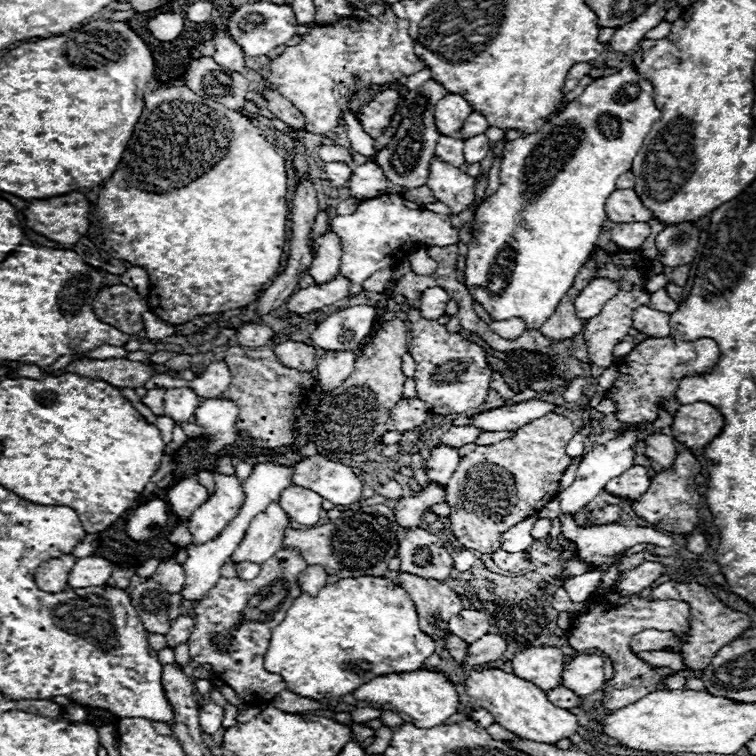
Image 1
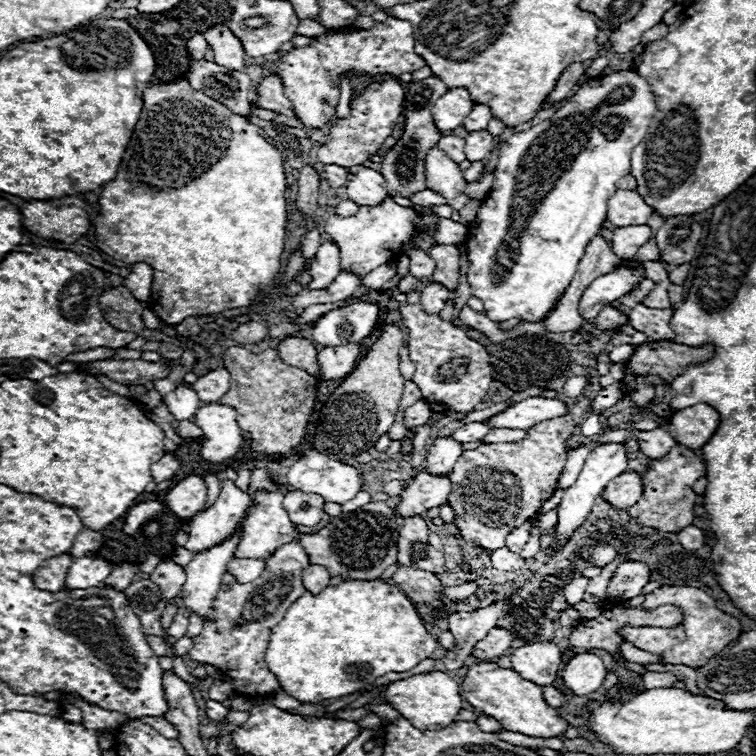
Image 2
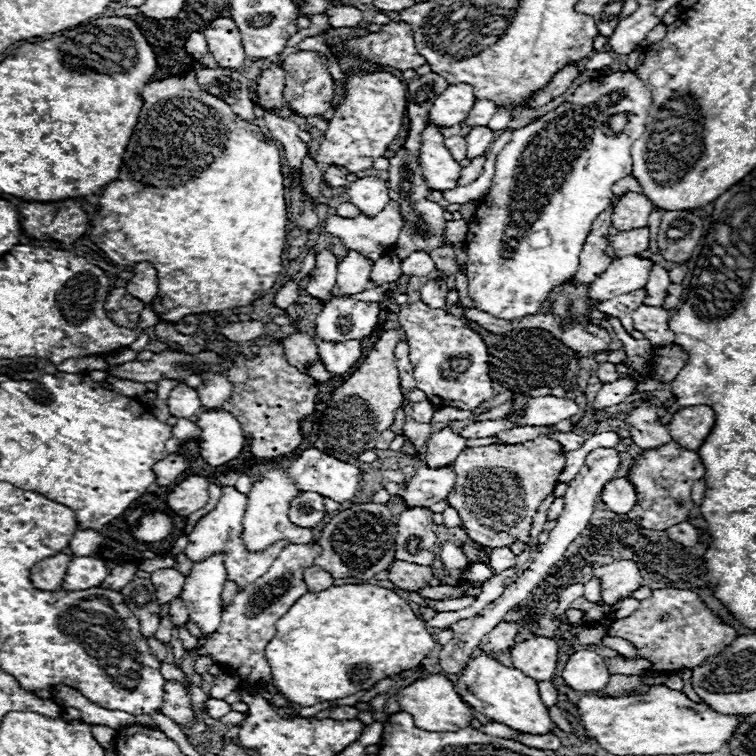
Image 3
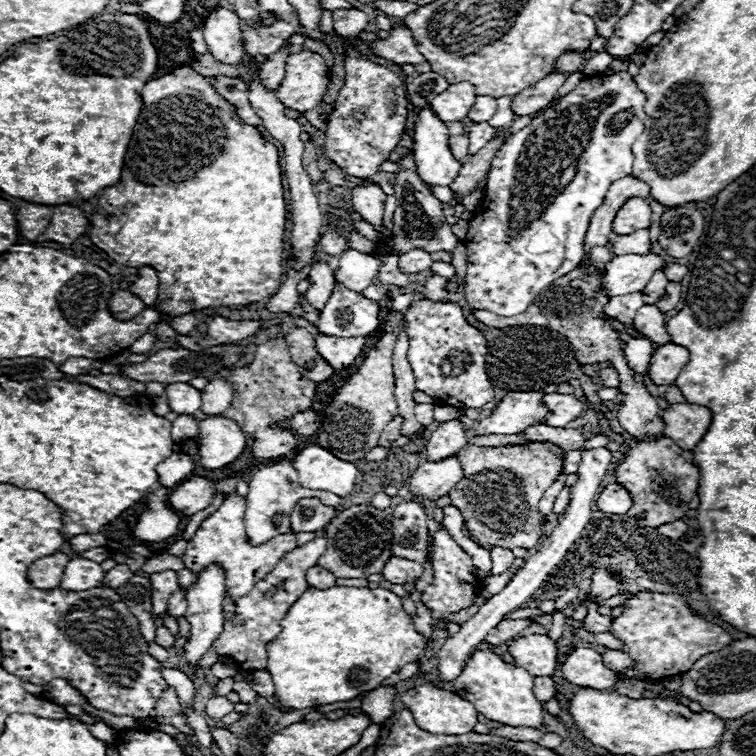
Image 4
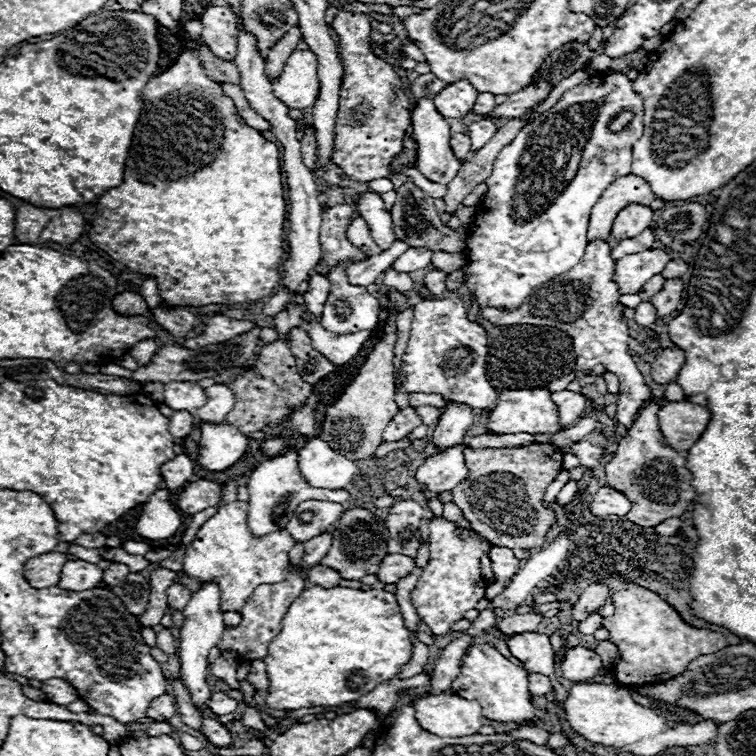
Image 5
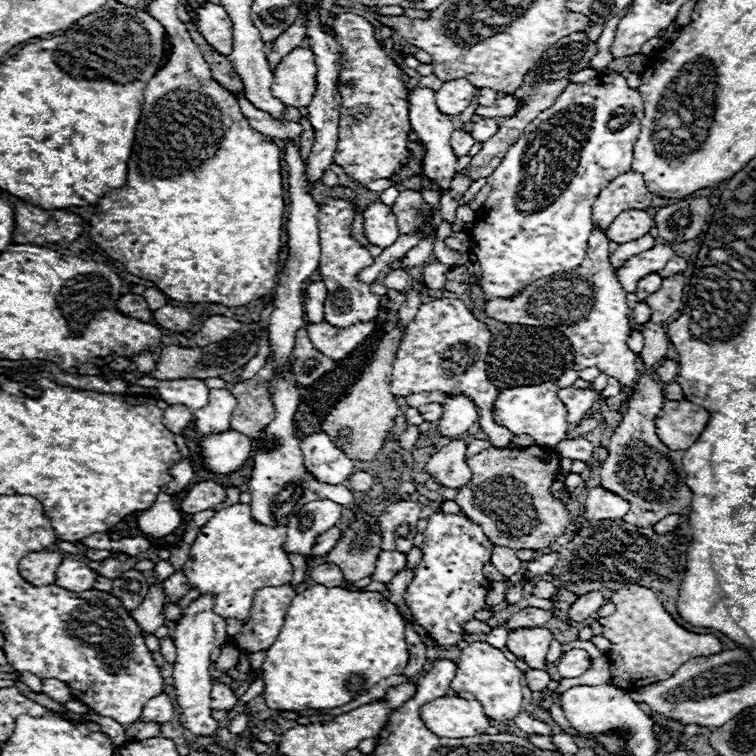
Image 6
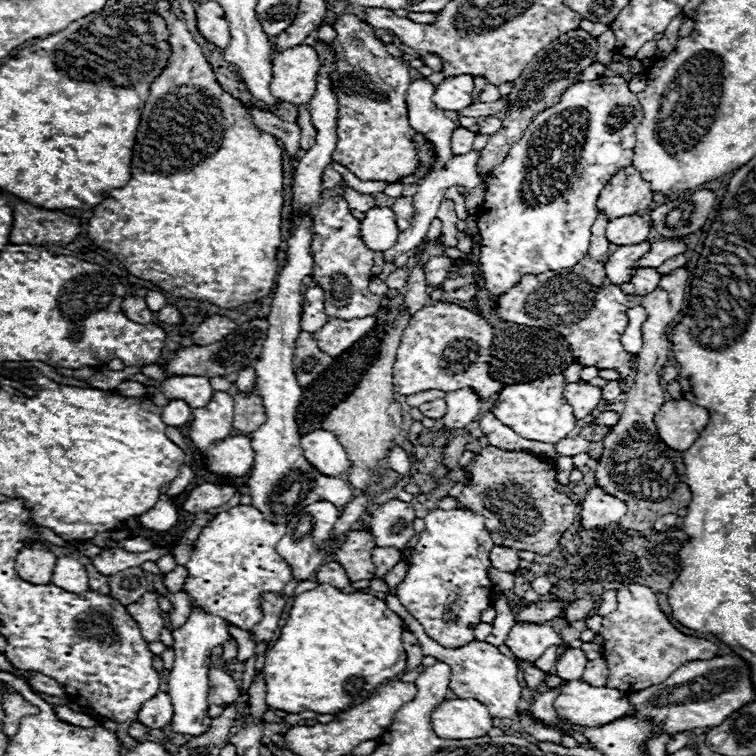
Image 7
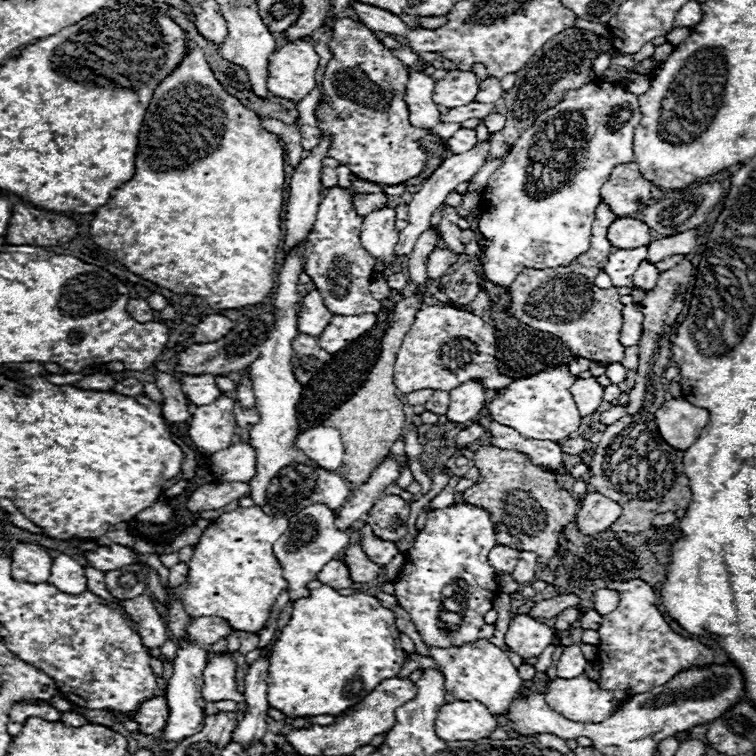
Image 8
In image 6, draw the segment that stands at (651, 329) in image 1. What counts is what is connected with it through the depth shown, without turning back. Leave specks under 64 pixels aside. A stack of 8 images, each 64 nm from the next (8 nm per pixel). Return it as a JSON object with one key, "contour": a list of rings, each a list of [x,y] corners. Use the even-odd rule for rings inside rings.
{"contour":[[[638,302],[634,308],[632,308],[632,312],[630,312],[630,320],[634,322],[634,324],[646,324],[648,320],[650,320],[650,308],[644,304],[644,302]]]}

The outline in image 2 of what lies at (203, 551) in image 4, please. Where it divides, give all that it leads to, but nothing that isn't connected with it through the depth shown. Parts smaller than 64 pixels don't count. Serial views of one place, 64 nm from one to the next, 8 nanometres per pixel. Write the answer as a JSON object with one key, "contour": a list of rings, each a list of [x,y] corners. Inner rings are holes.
{"contour":[[[230,480],[222,482],[222,490],[216,504],[196,514],[194,520],[190,522],[188,530],[190,538],[184,548],[196,554],[222,544],[238,530],[240,518],[244,516],[246,508],[248,508],[248,494],[242,492]],[[232,558],[232,562],[228,562],[228,572],[240,584],[252,582],[264,572],[266,560],[268,558]]]}

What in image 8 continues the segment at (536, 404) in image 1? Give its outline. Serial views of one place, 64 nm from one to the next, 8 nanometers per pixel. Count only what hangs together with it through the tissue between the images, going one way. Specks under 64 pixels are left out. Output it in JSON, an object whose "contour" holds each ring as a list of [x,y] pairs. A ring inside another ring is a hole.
{"contour":[[[590,376],[590,378],[586,378],[586,380],[578,378],[578,380],[572,384],[572,390],[570,390],[570,392],[572,392],[572,398],[574,398],[576,406],[578,406],[578,412],[580,412],[582,416],[590,416],[590,414],[596,412],[596,408],[600,406],[604,388],[596,382],[594,376]]]}

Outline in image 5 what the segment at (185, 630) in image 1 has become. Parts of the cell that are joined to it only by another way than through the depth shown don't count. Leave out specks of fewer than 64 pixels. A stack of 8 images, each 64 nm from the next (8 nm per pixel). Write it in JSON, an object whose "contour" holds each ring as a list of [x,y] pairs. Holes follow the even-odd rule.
{"contour":[[[174,580],[174,584],[166,590],[166,596],[168,596],[168,606],[176,608],[176,610],[184,610],[184,606],[190,600],[188,588],[182,582],[178,582],[178,580]]]}

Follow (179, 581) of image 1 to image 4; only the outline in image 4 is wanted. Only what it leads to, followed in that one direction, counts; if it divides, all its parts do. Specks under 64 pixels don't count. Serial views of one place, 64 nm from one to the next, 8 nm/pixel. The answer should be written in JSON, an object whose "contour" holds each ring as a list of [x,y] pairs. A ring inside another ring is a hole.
{"contour":[[[164,570],[164,572],[154,572],[152,574],[152,614],[158,618],[160,614],[166,612],[168,598],[174,590],[178,590],[178,576],[174,570]]]}

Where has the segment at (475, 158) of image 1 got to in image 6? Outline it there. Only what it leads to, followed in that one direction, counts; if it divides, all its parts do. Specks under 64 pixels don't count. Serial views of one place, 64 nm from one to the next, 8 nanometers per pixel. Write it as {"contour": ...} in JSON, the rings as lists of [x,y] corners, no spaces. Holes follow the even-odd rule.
{"contour":[[[484,118],[480,122],[474,122],[470,134],[476,142],[486,142],[488,138],[492,138],[492,134],[496,134],[496,130],[498,130],[498,122],[494,118]]]}

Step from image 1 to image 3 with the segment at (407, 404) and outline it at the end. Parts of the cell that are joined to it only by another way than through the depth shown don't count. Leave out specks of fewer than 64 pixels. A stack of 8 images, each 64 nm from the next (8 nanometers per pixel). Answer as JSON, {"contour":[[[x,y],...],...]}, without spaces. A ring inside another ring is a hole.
{"contour":[[[416,402],[414,408],[412,408],[412,418],[416,422],[422,422],[422,424],[430,424],[432,422],[432,414],[434,414],[434,406],[432,402]]]}

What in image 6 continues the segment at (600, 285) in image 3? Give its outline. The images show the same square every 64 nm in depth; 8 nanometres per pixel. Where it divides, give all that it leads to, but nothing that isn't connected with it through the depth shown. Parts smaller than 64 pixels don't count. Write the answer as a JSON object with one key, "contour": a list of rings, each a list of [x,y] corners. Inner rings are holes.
{"contour":[[[656,244],[654,248],[624,262],[624,266],[618,270],[618,282],[622,284],[624,292],[628,294],[636,292],[638,280],[644,278],[646,274],[658,272],[660,268],[664,268],[672,256],[674,256],[674,250],[670,244]]]}

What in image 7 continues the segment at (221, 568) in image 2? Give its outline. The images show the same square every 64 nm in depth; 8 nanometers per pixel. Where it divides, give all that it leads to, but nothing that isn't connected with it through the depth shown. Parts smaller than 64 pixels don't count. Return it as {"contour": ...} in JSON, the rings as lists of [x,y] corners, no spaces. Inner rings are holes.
{"contour":[[[192,610],[186,624],[172,632],[174,636],[174,668],[168,676],[168,696],[174,706],[172,716],[172,732],[198,736],[210,726],[208,716],[208,668],[210,668],[210,652],[214,646],[226,642],[230,624],[224,618],[210,616],[202,610]]]}

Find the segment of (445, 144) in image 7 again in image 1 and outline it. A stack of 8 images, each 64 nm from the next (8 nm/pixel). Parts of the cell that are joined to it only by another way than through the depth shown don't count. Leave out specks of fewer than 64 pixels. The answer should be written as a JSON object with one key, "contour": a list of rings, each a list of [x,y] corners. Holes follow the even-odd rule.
{"contour":[[[434,156],[426,186],[442,204],[452,210],[452,214],[460,214],[474,202],[474,184],[476,178],[466,176],[460,168]]]}

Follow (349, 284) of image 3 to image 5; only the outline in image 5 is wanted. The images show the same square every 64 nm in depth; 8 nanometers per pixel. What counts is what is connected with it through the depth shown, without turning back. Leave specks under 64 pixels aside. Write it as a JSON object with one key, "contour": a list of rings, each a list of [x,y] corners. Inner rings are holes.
{"contour":[[[396,240],[388,250],[378,256],[370,256],[364,262],[348,262],[348,280],[354,286],[370,286],[378,280],[378,276],[400,256],[408,250],[408,242]]]}

